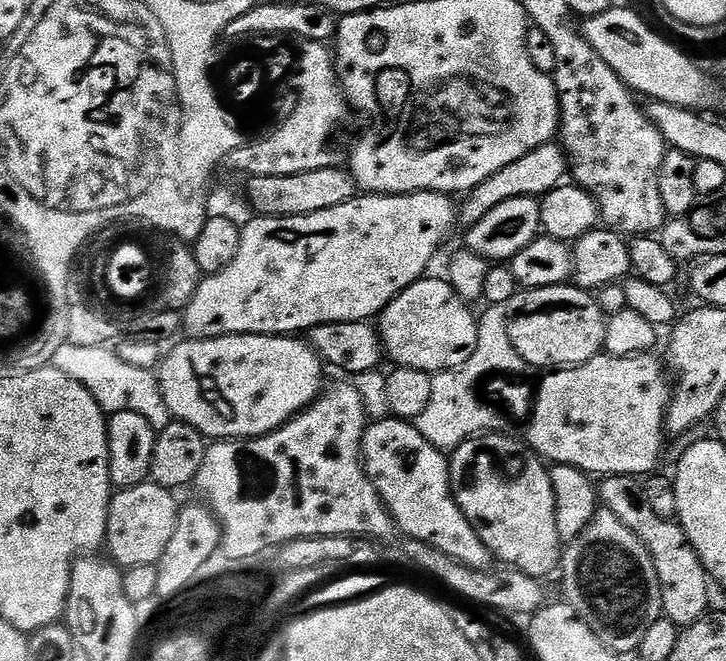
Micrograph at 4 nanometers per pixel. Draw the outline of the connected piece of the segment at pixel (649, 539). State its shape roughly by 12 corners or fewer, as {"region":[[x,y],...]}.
{"region":[[635,476],[603,477],[598,500],[652,556],[663,615],[707,616],[708,571],[680,523],[654,514]]}

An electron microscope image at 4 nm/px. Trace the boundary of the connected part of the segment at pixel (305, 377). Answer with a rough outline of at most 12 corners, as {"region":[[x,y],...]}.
{"region":[[292,334],[185,341],[160,364],[179,423],[278,430],[324,361]]}

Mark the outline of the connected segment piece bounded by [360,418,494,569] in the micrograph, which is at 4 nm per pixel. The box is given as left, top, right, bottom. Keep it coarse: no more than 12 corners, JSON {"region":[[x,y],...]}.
{"region":[[415,423],[365,428],[360,455],[405,537],[487,569],[449,457]]}

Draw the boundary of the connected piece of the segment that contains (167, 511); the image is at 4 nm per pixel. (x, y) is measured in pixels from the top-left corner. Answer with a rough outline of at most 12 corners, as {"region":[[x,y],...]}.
{"region":[[151,482],[119,489],[107,551],[121,569],[160,563],[180,508]]}

